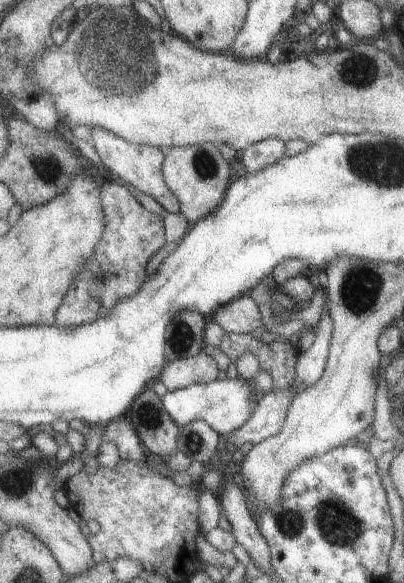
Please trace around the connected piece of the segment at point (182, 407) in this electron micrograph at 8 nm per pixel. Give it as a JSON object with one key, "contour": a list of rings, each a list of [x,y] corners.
{"contour":[[[237,376],[234,379],[216,379],[209,383],[191,384],[175,391],[168,390],[161,399],[165,409],[180,428],[195,420],[204,420],[224,436],[232,434],[252,418],[257,400],[263,396],[257,389],[253,382]]]}

